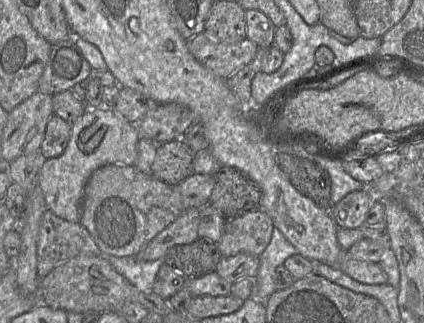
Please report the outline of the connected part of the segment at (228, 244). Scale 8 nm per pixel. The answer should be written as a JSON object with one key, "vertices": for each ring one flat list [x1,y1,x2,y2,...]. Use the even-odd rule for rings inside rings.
{"vertices":[[261,209,226,220,217,247,222,257,249,254,260,257,269,245,274,225]]}

